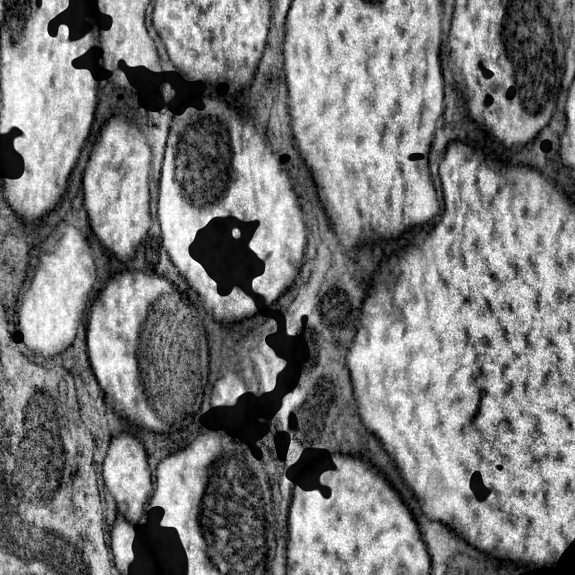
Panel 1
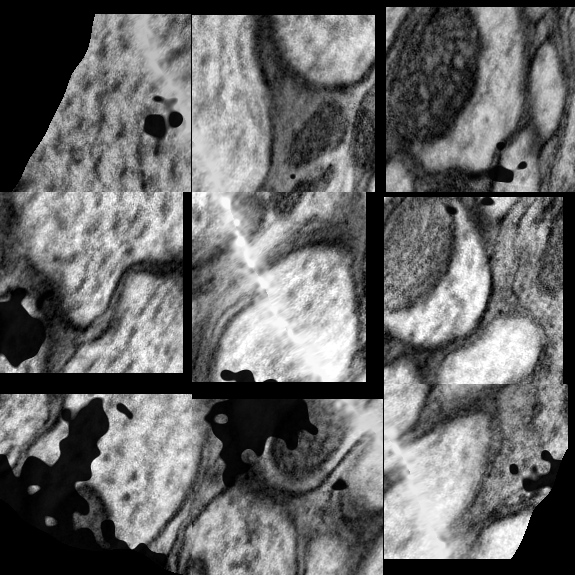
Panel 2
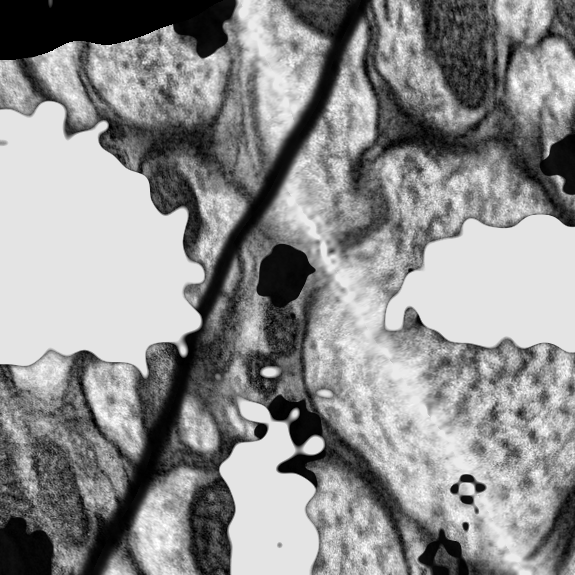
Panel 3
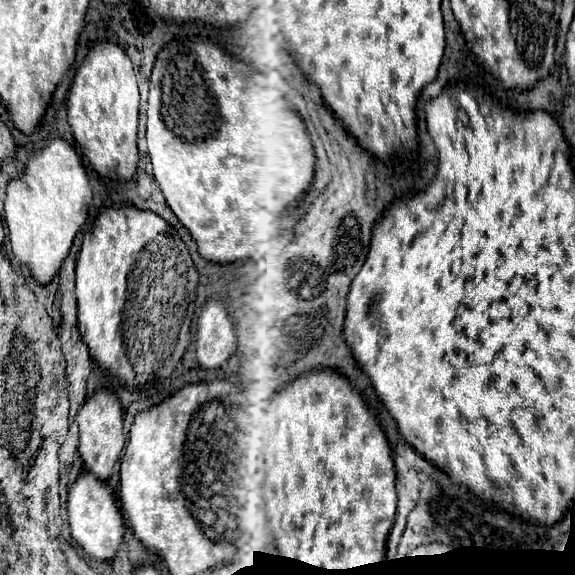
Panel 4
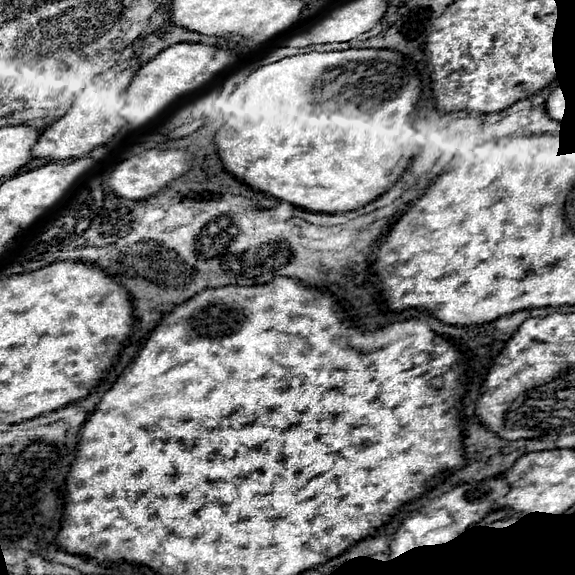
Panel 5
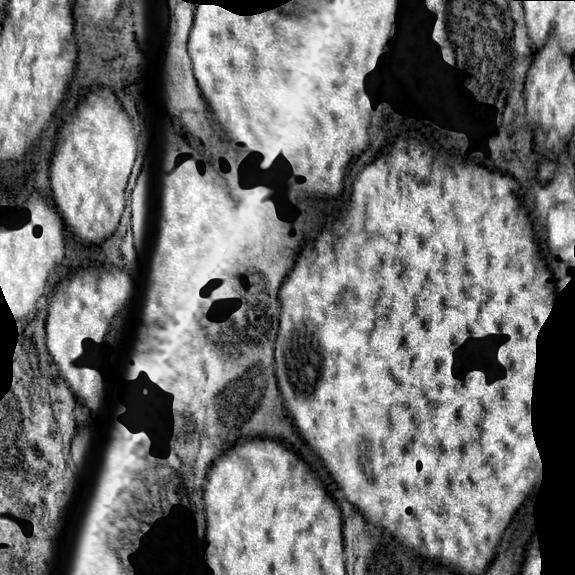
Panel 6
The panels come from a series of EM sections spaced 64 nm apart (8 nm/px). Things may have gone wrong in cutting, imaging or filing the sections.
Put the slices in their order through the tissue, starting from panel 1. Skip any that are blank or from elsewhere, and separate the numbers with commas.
1, 2, 3, 4, 5, 6

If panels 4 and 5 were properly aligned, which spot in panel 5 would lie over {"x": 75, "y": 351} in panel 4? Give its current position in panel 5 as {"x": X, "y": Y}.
{"x": 118, "y": 71}

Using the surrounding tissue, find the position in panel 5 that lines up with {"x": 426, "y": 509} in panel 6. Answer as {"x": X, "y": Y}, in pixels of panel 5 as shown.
{"x": 116, "y": 477}

